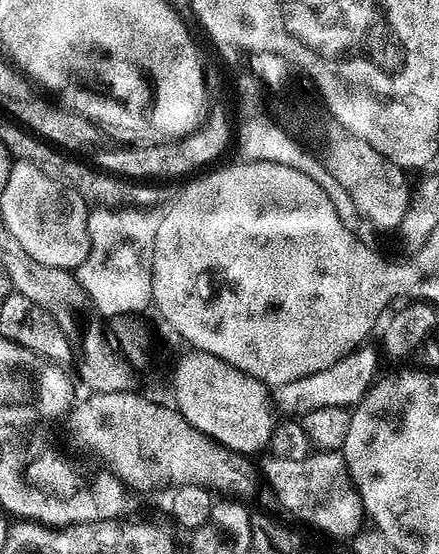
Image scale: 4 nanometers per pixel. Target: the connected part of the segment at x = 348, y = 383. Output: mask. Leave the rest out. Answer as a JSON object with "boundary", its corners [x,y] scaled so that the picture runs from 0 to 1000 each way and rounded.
{"boundary":[[[845,623],[811,626],[768,659],[749,659],[749,666],[731,666],[731,673],[704,673],[704,681],[683,681],[677,688],[649,688],[649,695],[624,700],[622,735],[638,742],[645,753],[688,753],[713,745],[713,738],[749,738],[752,735],[806,736],[820,727],[827,713],[859,682],[854,661],[866,643],[845,628]]]}

